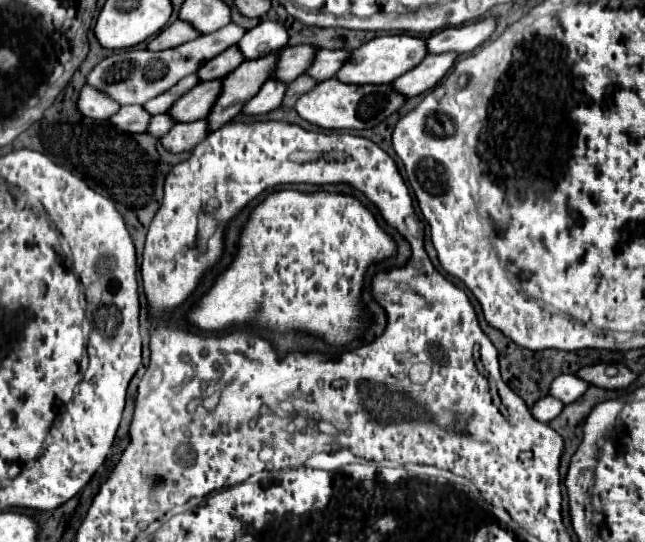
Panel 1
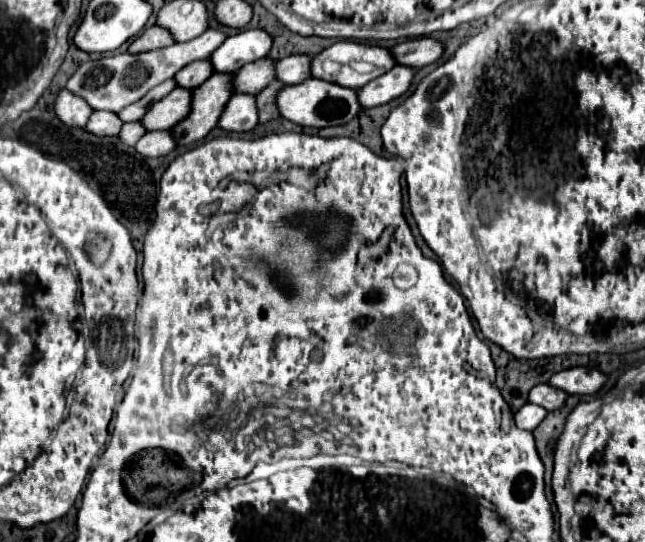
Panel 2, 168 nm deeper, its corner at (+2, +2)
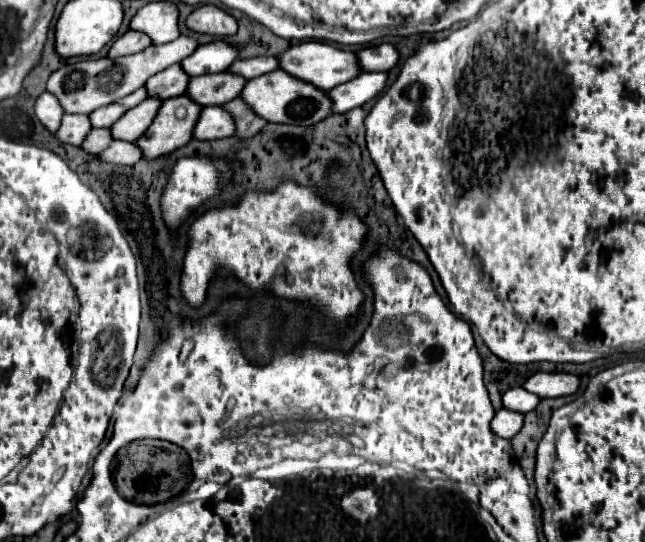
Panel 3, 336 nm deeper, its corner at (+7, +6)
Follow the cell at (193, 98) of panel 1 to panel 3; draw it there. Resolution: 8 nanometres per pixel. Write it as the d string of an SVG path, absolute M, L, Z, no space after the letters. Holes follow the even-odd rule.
M143 100L139 106L127 110L109 130L111 130L111 138L113 140L127 140L127 142L135 142L145 128L149 128L153 116L157 114L159 108L159 100Z

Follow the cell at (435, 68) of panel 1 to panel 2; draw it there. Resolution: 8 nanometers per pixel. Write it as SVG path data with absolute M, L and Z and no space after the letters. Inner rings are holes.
M394 66L392 72L386 72L384 76L372 80L370 84L366 84L358 90L360 104L364 108L374 108L374 106L380 106L380 104L388 104L390 100L408 92L414 74L416 74L416 68Z

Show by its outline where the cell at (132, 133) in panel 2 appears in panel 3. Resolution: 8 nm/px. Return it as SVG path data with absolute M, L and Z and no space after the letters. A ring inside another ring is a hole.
M101 128L101 130L91 130L87 136L85 136L85 140L83 140L83 144L81 144L81 150L83 152L87 152L87 154L91 154L91 156L97 156L99 152L103 152L105 150L105 146L109 146L109 130L107 128Z

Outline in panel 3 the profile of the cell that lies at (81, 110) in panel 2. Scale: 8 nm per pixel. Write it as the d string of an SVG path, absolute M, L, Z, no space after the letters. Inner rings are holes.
M43 92L37 102L35 102L35 116L39 118L39 122L49 130L55 132L57 124L61 124L61 104L57 104L57 98L49 92Z

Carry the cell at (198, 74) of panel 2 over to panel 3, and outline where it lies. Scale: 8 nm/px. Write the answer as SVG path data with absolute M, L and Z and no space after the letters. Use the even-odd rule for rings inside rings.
M173 64L173 66L165 68L163 72L151 76L145 82L145 90L147 90L149 98L169 100L169 98L185 94L187 82L189 82L189 76L183 72L183 68L179 68L179 64Z

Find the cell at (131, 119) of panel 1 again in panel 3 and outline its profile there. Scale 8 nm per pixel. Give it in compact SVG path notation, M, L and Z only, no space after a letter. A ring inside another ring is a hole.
M65 114L61 118L61 126L55 132L55 138L63 144L79 146L81 140L85 140L85 134L89 132L89 118L85 114Z

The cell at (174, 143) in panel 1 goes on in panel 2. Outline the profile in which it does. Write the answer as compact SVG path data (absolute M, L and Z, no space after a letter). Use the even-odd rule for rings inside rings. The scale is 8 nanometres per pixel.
M156 130L156 132L148 132L146 136L142 136L142 140L134 148L142 156L158 158L158 156L166 156L168 152L176 150L178 148L178 140L176 140L172 130Z

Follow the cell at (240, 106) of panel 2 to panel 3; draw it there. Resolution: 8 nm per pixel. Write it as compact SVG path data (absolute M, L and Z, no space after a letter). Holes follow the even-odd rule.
M203 108L193 128L193 140L229 138L235 132L235 122L223 108Z

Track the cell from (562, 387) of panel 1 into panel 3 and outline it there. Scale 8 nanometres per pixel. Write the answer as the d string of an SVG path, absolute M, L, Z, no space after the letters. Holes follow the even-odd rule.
M511 388L501 398L501 404L503 404L505 410L513 410L513 412L519 412L519 414L531 412L539 402L541 400L537 396L533 396L531 392L525 392L523 388Z

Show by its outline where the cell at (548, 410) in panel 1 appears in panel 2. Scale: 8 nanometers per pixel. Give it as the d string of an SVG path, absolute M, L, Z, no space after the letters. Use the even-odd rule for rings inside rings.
M528 402L528 404L524 404L524 406L514 414L514 420L516 420L518 428L522 428L522 430L534 430L534 428L544 420L546 414L548 414L546 408L538 408L538 404Z

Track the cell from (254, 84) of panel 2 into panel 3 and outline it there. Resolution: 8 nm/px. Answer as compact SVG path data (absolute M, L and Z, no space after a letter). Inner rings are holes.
M221 72L221 74L203 74L189 80L185 94L199 106L223 106L237 98L245 78Z

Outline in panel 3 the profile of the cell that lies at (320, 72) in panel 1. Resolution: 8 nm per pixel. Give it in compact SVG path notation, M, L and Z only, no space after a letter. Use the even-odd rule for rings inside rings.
M255 56L255 58L249 58L249 60L235 60L227 68L227 72L239 74L245 80L251 80L251 78L257 78L263 72L269 72L269 70L275 70L275 68L279 68L279 64L273 56Z

